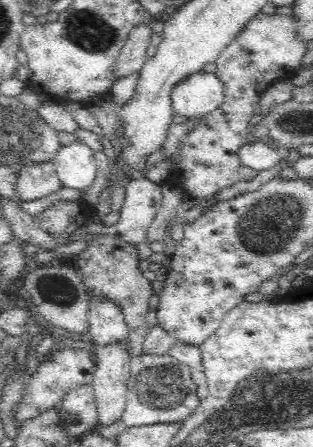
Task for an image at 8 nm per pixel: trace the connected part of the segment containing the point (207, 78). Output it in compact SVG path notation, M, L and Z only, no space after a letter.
M196 72L178 82L170 92L173 114L196 118L210 114L224 100L224 85L215 74Z

